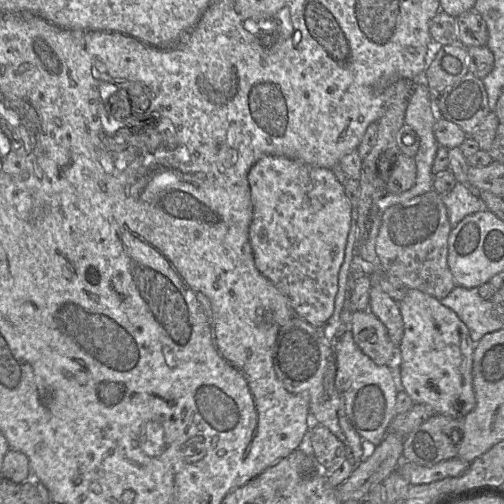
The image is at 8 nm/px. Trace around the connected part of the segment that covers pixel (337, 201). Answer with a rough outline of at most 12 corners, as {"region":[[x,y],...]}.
{"region":[[332,169],[247,180],[256,268],[296,317],[334,312],[352,206]]}

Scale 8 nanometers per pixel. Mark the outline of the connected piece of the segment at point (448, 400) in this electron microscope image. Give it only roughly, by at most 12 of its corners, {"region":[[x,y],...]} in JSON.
{"region":[[417,289],[398,304],[404,391],[434,414],[476,405],[476,344]]}

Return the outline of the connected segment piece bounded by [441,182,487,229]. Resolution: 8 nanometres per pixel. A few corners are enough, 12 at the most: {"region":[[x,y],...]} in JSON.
{"region":[[459,182],[441,198],[452,229],[467,215],[487,210]]}

